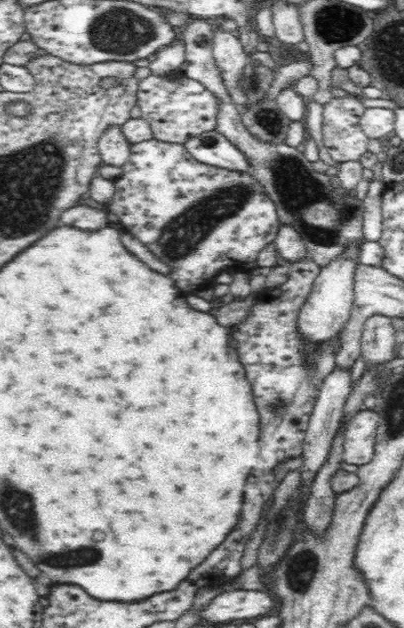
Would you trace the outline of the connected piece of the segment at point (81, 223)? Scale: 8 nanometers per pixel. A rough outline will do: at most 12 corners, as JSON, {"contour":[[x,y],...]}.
{"contour":[[83,205],[66,210],[61,226],[97,232],[111,223],[107,212]]}

